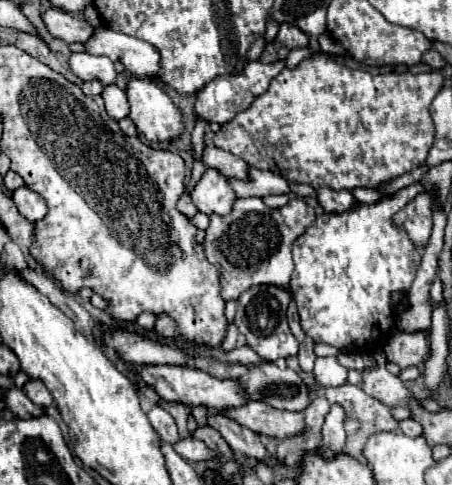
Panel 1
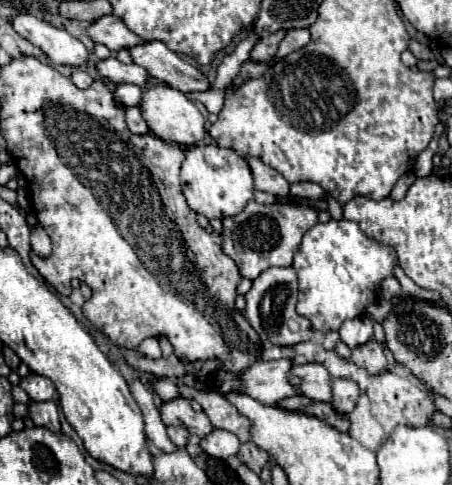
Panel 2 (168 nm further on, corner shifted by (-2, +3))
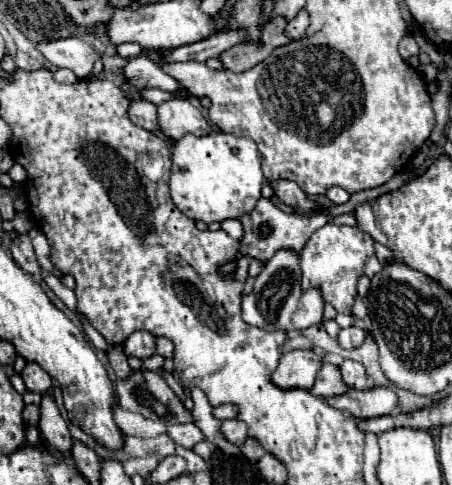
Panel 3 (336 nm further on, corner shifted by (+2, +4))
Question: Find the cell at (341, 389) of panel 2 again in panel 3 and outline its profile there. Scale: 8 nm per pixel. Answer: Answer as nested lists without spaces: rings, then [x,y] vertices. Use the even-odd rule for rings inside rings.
[[[344,361],[340,365],[340,373],[342,373],[342,381],[346,383],[346,387],[350,389],[366,389],[368,387],[368,377],[366,371],[360,363],[356,361]]]

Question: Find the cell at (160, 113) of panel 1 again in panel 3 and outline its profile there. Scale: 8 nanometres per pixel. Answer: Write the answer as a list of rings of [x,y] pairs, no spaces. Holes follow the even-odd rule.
[[[172,97],[160,103],[158,105],[158,125],[160,125],[160,131],[172,141],[178,141],[188,133],[196,137],[208,135],[206,119],[192,105],[188,97]]]

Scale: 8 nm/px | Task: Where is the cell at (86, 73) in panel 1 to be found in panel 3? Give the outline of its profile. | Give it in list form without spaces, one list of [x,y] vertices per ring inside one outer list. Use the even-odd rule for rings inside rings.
[[[144,55],[128,59],[126,67],[122,67],[122,75],[136,89],[156,87],[156,89],[170,91],[170,93],[178,91],[178,81],[166,75],[158,65],[148,61]]]

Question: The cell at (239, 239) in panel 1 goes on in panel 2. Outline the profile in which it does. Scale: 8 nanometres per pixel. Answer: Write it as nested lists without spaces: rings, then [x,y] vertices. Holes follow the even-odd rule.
[[[248,202],[248,206],[234,218],[222,220],[224,230],[224,254],[228,254],[240,268],[244,278],[258,278],[270,266],[292,266],[292,258],[300,248],[302,236],[310,226],[318,222],[318,212],[308,206],[292,204],[258,204]]]

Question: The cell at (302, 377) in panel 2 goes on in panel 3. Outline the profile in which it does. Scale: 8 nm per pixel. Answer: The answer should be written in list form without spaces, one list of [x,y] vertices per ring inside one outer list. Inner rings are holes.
[[[332,365],[320,367],[320,371],[316,375],[316,383],[310,389],[310,393],[316,397],[334,397],[334,395],[342,395],[346,391],[348,391],[348,387],[340,381],[338,367],[332,367]]]

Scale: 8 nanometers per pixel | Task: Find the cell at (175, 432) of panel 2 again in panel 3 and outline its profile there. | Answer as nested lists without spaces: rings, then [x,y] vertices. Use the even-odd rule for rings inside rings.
[[[194,423],[188,425],[168,425],[166,433],[170,435],[170,439],[186,449],[192,449],[198,441],[204,439],[204,435],[200,433],[200,429]]]

